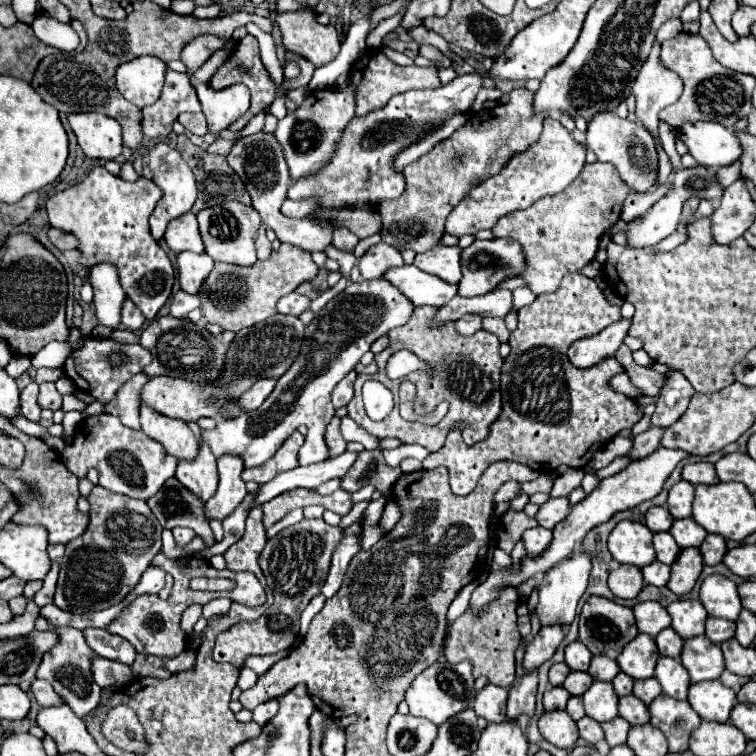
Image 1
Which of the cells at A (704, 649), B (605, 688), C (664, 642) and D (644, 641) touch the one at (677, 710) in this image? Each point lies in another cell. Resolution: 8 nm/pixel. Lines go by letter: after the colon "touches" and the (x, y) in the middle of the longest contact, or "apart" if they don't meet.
A: apart
B: apart
C: apart
D: apart

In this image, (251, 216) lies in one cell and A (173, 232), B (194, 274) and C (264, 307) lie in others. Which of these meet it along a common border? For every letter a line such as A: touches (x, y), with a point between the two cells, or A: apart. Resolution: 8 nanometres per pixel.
A: touches (200, 233)
B: touches (209, 256)
C: touches (235, 264)

